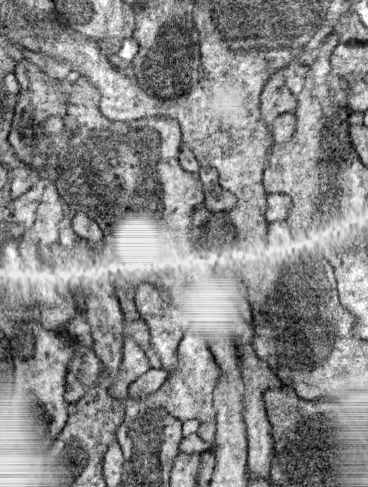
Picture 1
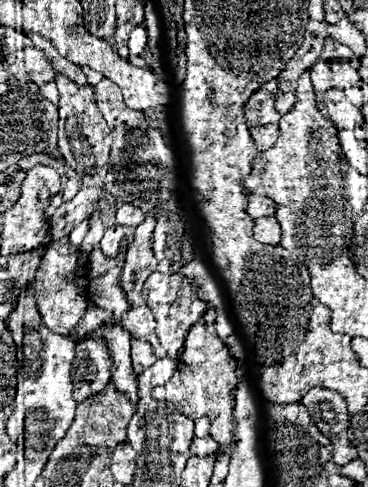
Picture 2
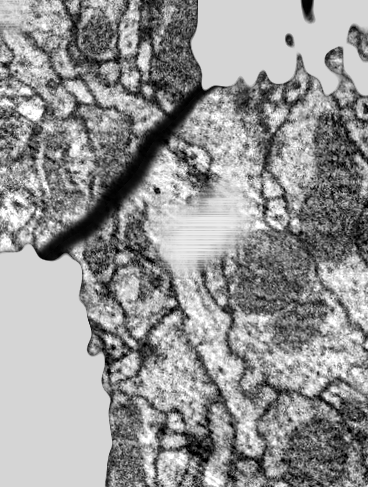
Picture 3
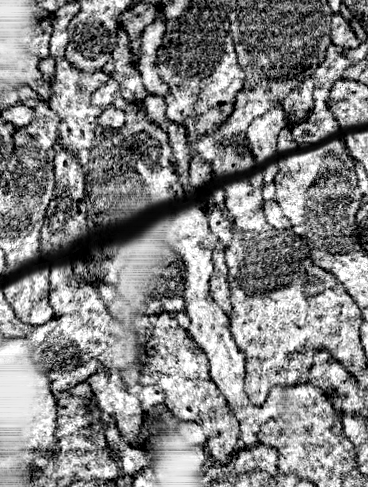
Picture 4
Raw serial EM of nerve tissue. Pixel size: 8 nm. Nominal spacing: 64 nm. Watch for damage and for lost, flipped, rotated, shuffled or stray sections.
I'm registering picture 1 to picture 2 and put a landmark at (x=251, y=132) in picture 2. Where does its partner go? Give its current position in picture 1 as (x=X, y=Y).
(x=269, y=123)

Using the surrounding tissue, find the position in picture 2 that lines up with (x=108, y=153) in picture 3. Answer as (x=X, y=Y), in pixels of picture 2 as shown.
(x=115, y=124)

